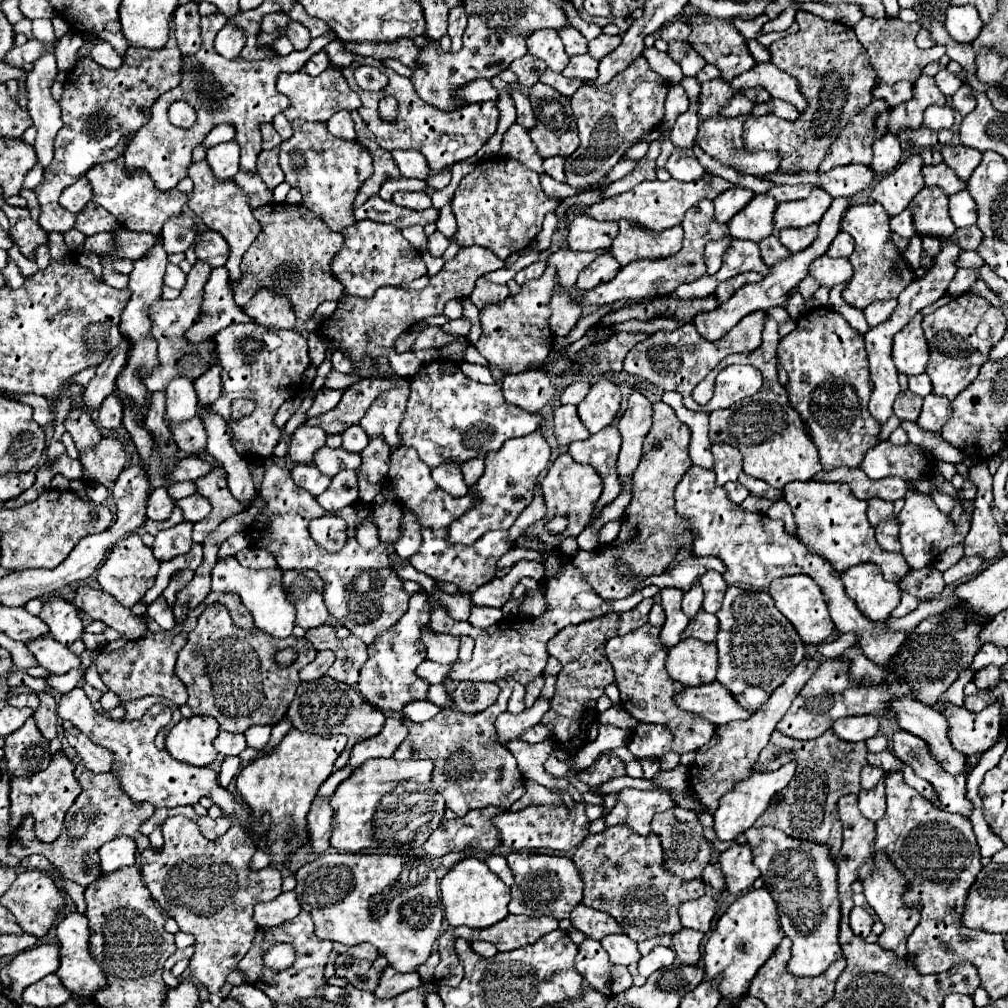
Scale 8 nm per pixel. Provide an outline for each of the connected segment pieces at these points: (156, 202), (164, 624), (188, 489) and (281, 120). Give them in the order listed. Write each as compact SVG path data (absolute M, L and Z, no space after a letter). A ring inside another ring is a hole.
M116 159L110 163L102 163L98 167L92 167L86 173L86 179L90 181L92 191L94 191L92 201L102 205L106 211L110 211L120 221L120 225L132 231L148 231L148 233L160 235L164 221L180 215L184 203L188 201L188 197L180 193L178 189L166 191L166 193L158 191L154 187L154 181L148 179L144 171L134 171L134 173L126 171L124 159Z
M158 597L146 611L146 615L150 619L154 619L162 629L172 629L176 625L176 619L174 619L174 613L172 613L172 607L166 603L164 597Z
M186 481L186 483L174 483L174 485L170 485L170 487L168 487L168 493L170 493L170 497L172 497L174 501L178 501L178 499L182 499L182 497L192 495L194 491L196 491L196 487L194 487L194 483L192 483L192 481Z
M282 113L274 117L272 125L274 125L274 129L280 133L280 137L282 137L282 139L290 139L290 137L292 137L292 133L294 133L294 131L292 131L292 123L290 123L290 121L286 119L286 115L282 115Z

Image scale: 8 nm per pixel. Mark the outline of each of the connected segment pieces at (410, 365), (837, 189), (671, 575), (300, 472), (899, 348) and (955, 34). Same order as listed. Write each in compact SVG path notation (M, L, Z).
M478 245L460 247L458 255L446 261L442 271L430 277L430 285L420 291L382 287L376 291L372 299L354 299L350 295L344 295L340 299L340 307L336 309L336 313L322 323L320 333L330 341L340 341L342 343L340 349L346 351L352 361L360 361L362 357L386 357L394 367L394 371L408 379L418 373L422 363L412 353L394 351L394 341L398 339L398 335L430 315L442 315L444 305L450 299L466 299L470 295L470 291L474 289L474 279L478 279L478 275L502 269L504 265L506 265L506 259L496 257L486 247L478 247Z
M844 165L844 167L834 167L828 173L818 173L818 171L816 173L800 171L798 175L770 173L770 175L762 175L760 179L772 181L776 185L812 183L816 187L822 187L832 197L852 197L872 183L874 171L870 171L868 165Z
M688 557L670 569L666 569L662 575L652 575L648 579L648 585L656 585L660 589L664 587L676 587L682 591L688 591L706 571L718 571L724 573L724 563L714 557Z
M296 465L292 469L292 479L294 479L294 483L298 487L306 489L314 497L318 497L320 493L324 493L326 487L330 485L330 477L322 475L314 465Z
M918 313L902 331L894 335L892 359L900 373L920 375L928 363L928 345L922 333L922 313Z
M962 5L962 7L948 7L946 11L946 31L952 35L954 41L958 43L972 43L980 31L982 31L984 23L978 15L978 11L972 5Z

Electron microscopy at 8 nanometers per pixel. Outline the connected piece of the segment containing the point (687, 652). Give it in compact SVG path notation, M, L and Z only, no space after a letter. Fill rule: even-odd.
M682 639L668 651L666 673L684 687L696 687L716 681L718 649L700 639Z

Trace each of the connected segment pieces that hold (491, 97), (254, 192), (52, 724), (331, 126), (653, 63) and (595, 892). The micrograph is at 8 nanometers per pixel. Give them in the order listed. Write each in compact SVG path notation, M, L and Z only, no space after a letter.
M478 79L466 87L462 87L462 99L466 99L466 103L482 103L482 101L498 101L500 93L498 89L494 89L490 85L490 81L486 79Z
M238 171L238 175L234 175L234 181L236 181L242 189L246 189L252 207L266 205L266 203L272 203L272 201L274 201L272 189L266 187L266 183L260 179L258 173L246 175L246 171Z
M38 693L40 705L34 711L34 721L40 729L40 733L52 741L56 737L56 723L58 723L58 715L56 715L56 699L50 693Z
M338 111L328 123L328 131L334 135L334 137L340 137L340 139L356 139L356 133L354 133L354 123L352 123L352 117L350 117L350 111Z
M650 47L650 49L644 49L644 57L648 59L650 69L662 75L668 83L680 83L680 79L684 77L680 73L680 65L668 53L660 53L658 49Z
M626 825L606 827L602 833L590 833L574 853L574 863L586 883L582 903L604 911L616 919L624 935L640 943L658 935L682 929L678 907L684 901L704 895L704 881L682 881L662 869L662 847L654 833L642 837Z

